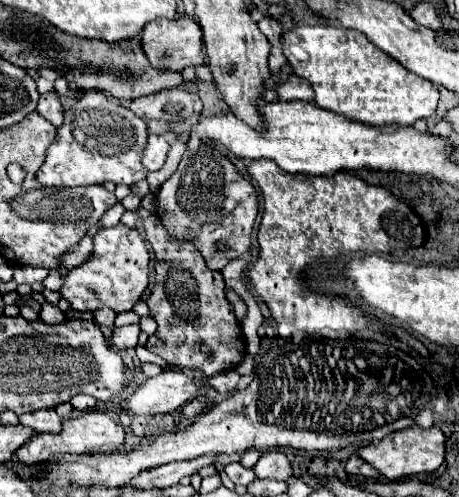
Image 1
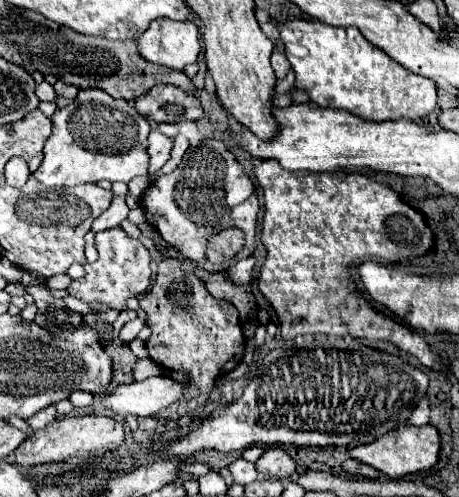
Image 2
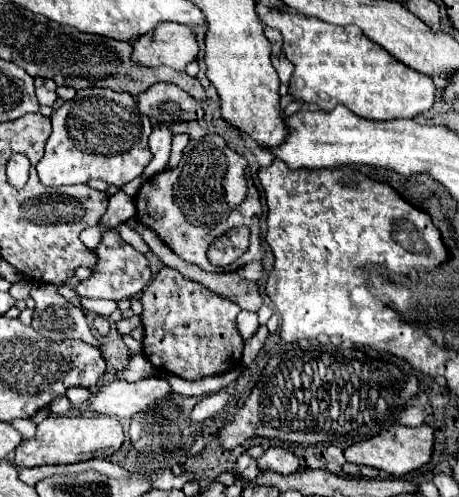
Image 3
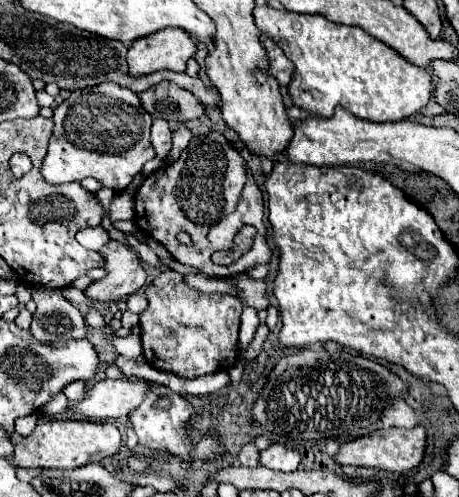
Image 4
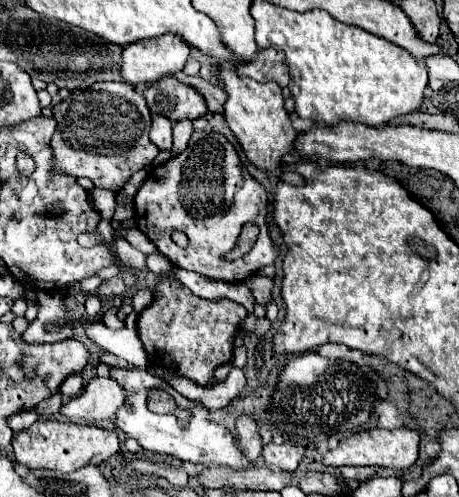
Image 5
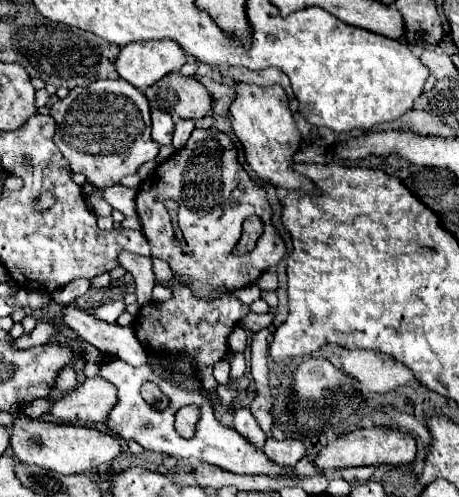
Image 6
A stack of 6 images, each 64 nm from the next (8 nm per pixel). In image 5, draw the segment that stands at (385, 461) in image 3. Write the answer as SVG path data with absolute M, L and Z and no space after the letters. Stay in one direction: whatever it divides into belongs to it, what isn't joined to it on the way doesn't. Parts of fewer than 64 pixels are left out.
M398 428L398 430L366 430L350 436L348 440L340 442L336 450L330 450L324 456L326 466L384 466L392 470L406 470L418 460L418 446L420 446L420 434L418 430L410 428Z

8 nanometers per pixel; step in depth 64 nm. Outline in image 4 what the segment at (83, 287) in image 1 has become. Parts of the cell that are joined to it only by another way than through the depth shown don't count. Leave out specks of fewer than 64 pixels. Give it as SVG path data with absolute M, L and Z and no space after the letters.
M108 240L100 254L104 256L106 276L94 280L84 294L90 300L126 300L130 294L140 292L146 284L146 270L142 268L140 256L118 240Z

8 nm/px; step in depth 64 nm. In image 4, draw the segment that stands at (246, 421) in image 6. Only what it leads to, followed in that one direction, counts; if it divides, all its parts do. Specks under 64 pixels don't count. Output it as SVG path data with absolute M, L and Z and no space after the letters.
M246 444L240 454L238 454L238 462L240 466L246 466L246 468L256 468L258 466L258 450L254 444Z

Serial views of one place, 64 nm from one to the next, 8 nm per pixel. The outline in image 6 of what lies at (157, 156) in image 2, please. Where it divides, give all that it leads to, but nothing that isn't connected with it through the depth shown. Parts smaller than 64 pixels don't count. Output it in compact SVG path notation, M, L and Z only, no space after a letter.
M152 109L152 140L154 140L154 142L158 142L160 146L168 146L168 144L172 144L172 132L174 132L174 124L172 124L172 118L170 118L166 112L160 112L159 109Z

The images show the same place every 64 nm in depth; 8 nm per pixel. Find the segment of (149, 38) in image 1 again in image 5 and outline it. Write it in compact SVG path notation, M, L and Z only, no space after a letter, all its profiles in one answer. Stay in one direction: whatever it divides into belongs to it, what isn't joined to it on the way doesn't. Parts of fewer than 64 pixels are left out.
M154 36L152 40L140 40L136 44L128 44L122 52L122 78L130 84L134 84L136 88L142 88L146 84L152 84L156 80L160 80L166 74L172 72L180 72L186 66L186 60L190 56L192 48L188 48L188 44L182 42L180 36Z

